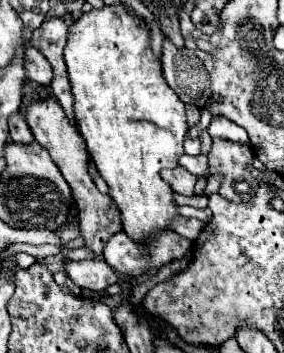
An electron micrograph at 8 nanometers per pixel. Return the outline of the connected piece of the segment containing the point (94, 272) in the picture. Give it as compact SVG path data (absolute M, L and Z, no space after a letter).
M103 259L65 261L65 271L75 285L91 291L107 289L119 281L119 275Z

